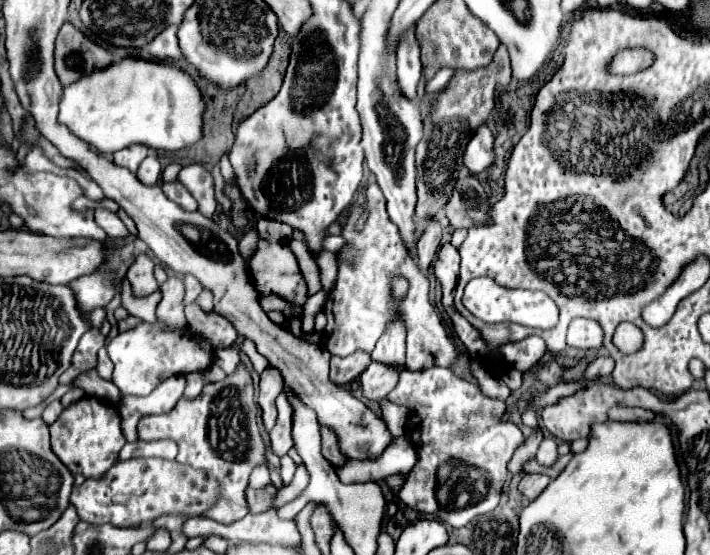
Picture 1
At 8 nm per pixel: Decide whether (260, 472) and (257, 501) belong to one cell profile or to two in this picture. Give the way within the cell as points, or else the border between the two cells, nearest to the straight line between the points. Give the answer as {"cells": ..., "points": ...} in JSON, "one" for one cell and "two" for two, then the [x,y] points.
{"cells":"two","points":[[249,486],[252,486],[256,489],[261,489],[264,488],[266,485],[269,485]]}

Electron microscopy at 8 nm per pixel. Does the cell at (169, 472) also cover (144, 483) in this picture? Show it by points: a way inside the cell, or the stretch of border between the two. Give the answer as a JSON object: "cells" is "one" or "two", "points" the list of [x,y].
{"cells":"one","points":[[154,472]]}

